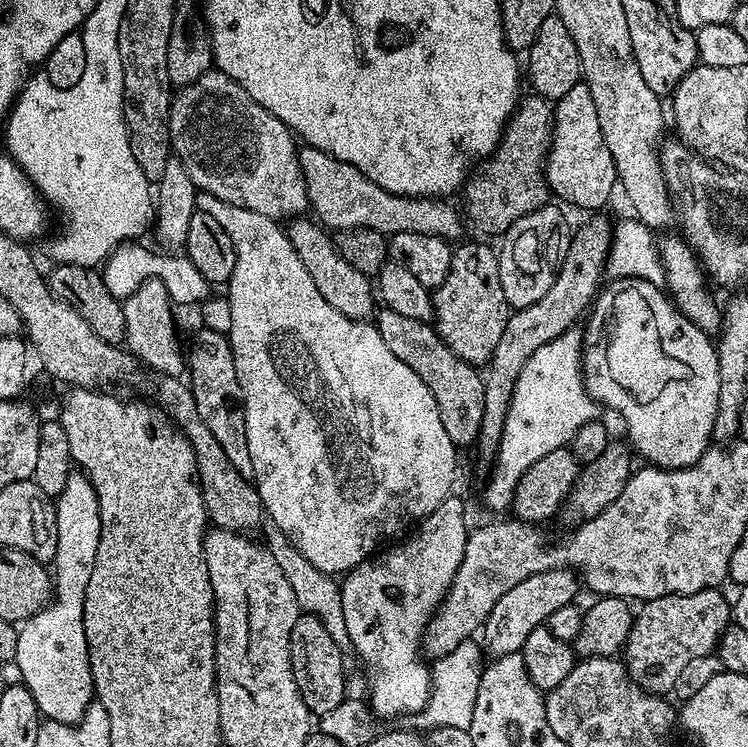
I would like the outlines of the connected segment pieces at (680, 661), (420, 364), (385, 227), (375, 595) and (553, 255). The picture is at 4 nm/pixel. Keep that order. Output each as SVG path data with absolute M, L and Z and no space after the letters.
M707 588L694 594L654 598L641 607L644 608L641 612L639 609L635 613L632 629L622 649L622 663L639 688L657 694L671 693L678 682L678 674L682 674L682 669L685 668L686 662L690 662L690 658L702 658L715 653L716 643L732 620L729 597L724 597L722 593L720 588Z
M381 307L379 311L375 313L377 316L374 316L374 323L378 334L382 334L382 342L386 342L394 358L406 362L406 366L410 366L410 370L414 370L414 374L418 374L418 378L422 378L422 382L430 386L430 394L434 394L434 402L438 402L438 415L442 418L442 427L450 442L457 449L471 449L482 426L484 376L473 365L458 358L458 354L454 354L454 350L450 350L450 346L442 342L431 323L402 318L402 314L394 314L394 310L386 307Z
M311 146L299 149L302 174L306 178L308 203L315 219L325 229L369 228L385 234L409 232L410 234L434 234L449 242L456 242L460 236L460 216L444 198L431 196L399 196L387 192L366 174L330 154Z
M450 494L430 515L419 521L414 531L416 532L408 540L396 545L390 552L371 557L358 567L352 568L341 583L342 610L347 634L352 640L355 655L360 656L368 668L371 692L368 704L379 719L406 714L417 715L429 700L431 669L420 653L423 632L435 615L436 609L443 603L453 576L461 564L470 531L469 525L466 526L463 502L456 494Z
M549 202L515 220L499 241L498 278L502 280L502 294L506 294L506 302L513 309L538 302L554 284L558 257L562 252L560 235L564 232L564 216L554 204Z

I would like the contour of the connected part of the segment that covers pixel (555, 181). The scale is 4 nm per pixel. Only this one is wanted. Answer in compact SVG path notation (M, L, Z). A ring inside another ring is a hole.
M575 84L561 100L555 101L552 118L552 138L544 162L544 178L553 197L561 196L576 208L600 210L617 187L614 158L606 150L606 138L602 138L602 126L598 126L598 109L594 107L594 94L588 85Z

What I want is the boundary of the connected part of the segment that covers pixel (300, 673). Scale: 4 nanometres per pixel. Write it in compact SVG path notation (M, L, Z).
M301 614L290 630L289 660L292 663L294 682L298 694L311 715L321 718L334 710L346 698L344 692L344 662L346 656L330 638L329 631L316 616Z

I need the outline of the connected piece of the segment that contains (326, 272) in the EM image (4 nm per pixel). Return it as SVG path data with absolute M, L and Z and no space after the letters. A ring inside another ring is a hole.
M293 219L287 225L286 231L290 238L290 246L298 250L298 258L302 258L302 266L306 266L306 271L310 274L310 279L314 281L314 286L318 286L322 298L326 298L326 302L330 302L330 306L334 306L338 314L346 314L346 318L351 320L367 321L373 311L373 281L363 276L358 270L354 270L354 266L350 266L350 262L346 262L342 254L338 254L333 237L315 219Z

